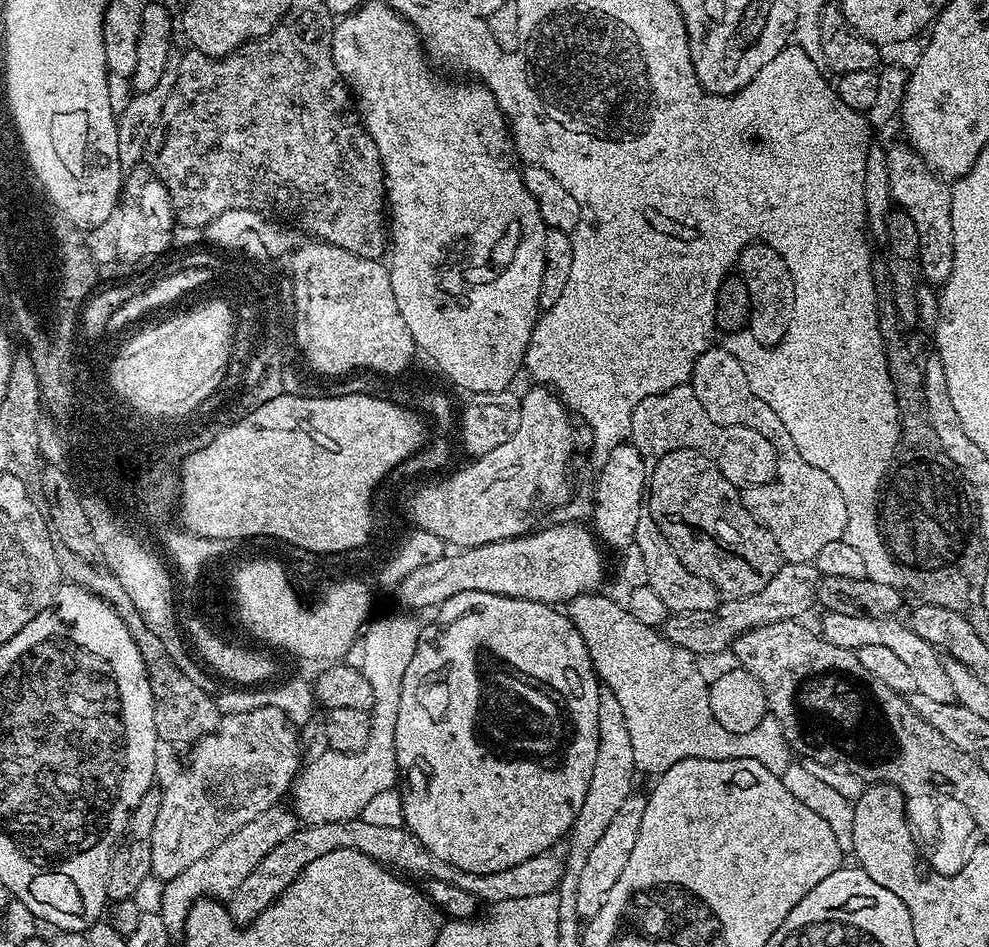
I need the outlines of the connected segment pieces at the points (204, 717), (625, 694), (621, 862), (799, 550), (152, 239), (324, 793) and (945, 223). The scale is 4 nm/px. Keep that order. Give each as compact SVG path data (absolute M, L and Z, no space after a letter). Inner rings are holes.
M140 624L138 631L133 633L134 642L140 648L144 665L150 678L150 690L154 698L154 730L157 741L168 744L185 744L191 746L210 734L220 722L221 714L216 708L216 701L206 690L199 689L192 681L170 679L175 675L175 664L166 654L165 644L150 631L150 628Z
M600 594L577 596L567 605L566 615L572 625L580 631L580 637L584 639L584 645L592 659L592 668L601 685L607 686L622 706L622 714L626 716L626 726L630 730L630 743L634 745L637 773L659 774L670 770L674 762L682 762L686 758L710 758L711 760L750 758L754 762L762 762L762 766L766 766L770 774L782 777L786 790L790 790L790 794L794 794L794 798L798 798L802 806L807 806L813 814L818 814L818 818L824 819L826 826L830 826L831 832L834 833L834 839L838 842L841 853L852 852L854 846L853 801L842 798L842 794L837 794L829 784L811 776L803 762L792 764L794 749L788 745L782 726L771 714L765 716L762 722L758 722L754 730L746 730L746 734L734 734L726 730L726 726L718 726L714 718L714 710L710 710L709 681L704 680L699 666L696 665L699 664L697 657L692 653L672 644L655 627L643 625L637 618L627 614L615 616Z
M634 794L626 798L614 814L614 819L610 821L610 826L606 829L606 834L598 838L598 846L590 850L590 859L582 869L582 874L578 878L578 902L576 909L581 921L587 922L606 906L606 898L610 898L610 889L618 883L618 878L622 875L622 870L626 867L626 862L630 862L630 853L634 850L634 842L638 842L638 830L642 830L642 814L646 814L647 795Z
M724 346L710 347L701 354L698 362L694 364L692 388L679 384L674 386L674 390L654 394L638 402L638 406L632 412L630 443L648 462L659 460L670 450L683 448L709 456L716 469L733 486L743 490L742 499L746 510L780 541L780 552L787 563L811 564L815 561L818 550L824 549L829 542L838 542L844 538L848 515L842 490L834 486L834 478L830 478L826 470L810 466L810 462L806 462L806 458L802 458L802 454L796 452L794 442L790 434L786 434L786 426L782 426L778 414L774 414L774 410L766 406L766 402L762 402L752 393L746 382L746 374L742 374L742 366L738 366L734 354L728 352Z
M128 174L123 177L120 189L120 203L116 206L114 219L110 224L112 244L116 247L116 256L124 264L140 264L143 260L158 259L171 246L172 236L174 240L174 233L178 228L176 215L172 209L170 194L166 190L166 186L162 186L162 182L151 174L143 174L144 176L132 175L136 174Z
M408 616L374 620L363 629L358 640L358 667L362 674L366 674L366 682L370 682L370 691L374 694L370 713L370 738L366 746L362 746L362 750L323 750L324 752L318 753L309 764L307 761L300 768L290 789L290 807L296 813L297 821L304 824L357 819L362 814L362 809L377 794L382 794L382 790L397 787L394 726L398 726L398 698L402 698L402 674L406 674L406 666L410 666L410 658L414 658L422 624Z
M907 143L887 149L890 194L899 211L910 214L914 230L918 230L920 275L933 286L943 286L954 268L954 226L952 225L952 189L937 176Z

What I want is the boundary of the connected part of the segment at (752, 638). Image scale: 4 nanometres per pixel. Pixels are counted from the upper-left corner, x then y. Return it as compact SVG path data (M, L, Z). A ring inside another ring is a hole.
M783 620L758 626L732 643L730 652L736 655L735 663L758 678L768 699L769 713L780 712L780 708L784 708L784 716L788 716L788 704L776 704L776 700L780 700L780 692L784 692L784 700L788 700L788 696L792 696L792 684L796 684L804 672L816 672L816 668L821 666L844 666L844 672L852 672L852 676L863 678L866 675L853 649L830 646L823 636L813 629L812 632L796 620Z

